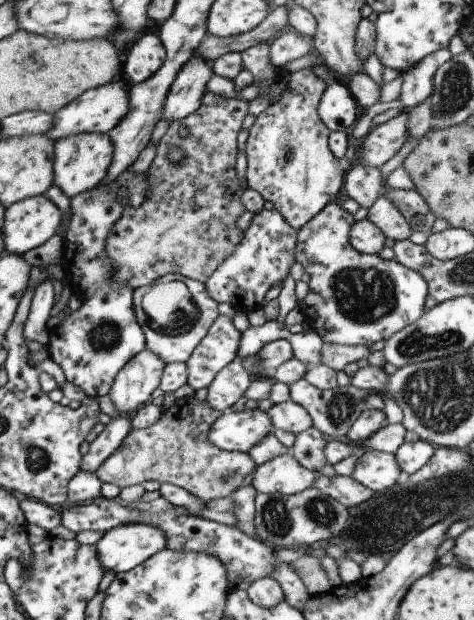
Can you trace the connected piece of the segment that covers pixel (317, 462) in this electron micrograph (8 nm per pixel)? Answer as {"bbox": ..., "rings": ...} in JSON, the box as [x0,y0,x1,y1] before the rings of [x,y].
{"bbox":[292,426,330,473],"rings":[[[313,426],[297,436],[292,452],[302,466],[320,473],[323,467],[330,464],[325,453],[328,443],[325,434]]]}

